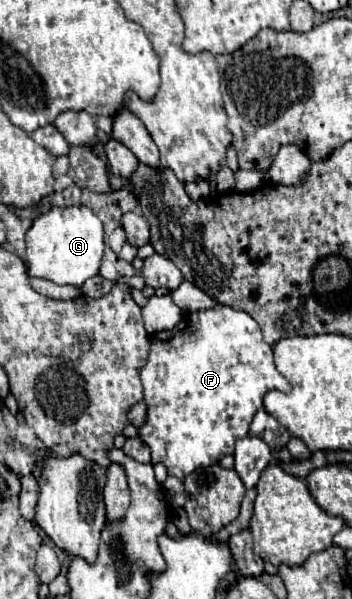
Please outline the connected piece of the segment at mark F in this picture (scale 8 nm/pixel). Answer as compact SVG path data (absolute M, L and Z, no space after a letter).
M217 304L217 306L211 308L211 310L189 312L189 314L185 314L183 322L181 322L179 326L175 326L173 330L153 334L153 336L151 336L149 360L147 360L145 368L141 370L141 382L143 382L143 388L145 388L145 404L147 404L149 412L147 412L147 422L145 422L145 426L139 428L139 438L145 440L145 444L151 448L152 464L159 462L167 464L167 472L169 472L171 476L175 476L175 478L181 478L181 480L183 480L185 476L189 476L195 468L217 464L221 456L233 454L235 440L237 440L237 438L243 438L243 436L249 432L251 420L253 420L255 412L257 412L259 408L263 408L263 396L265 396L269 390L289 392L289 382L277 372L277 368L275 368L275 364L273 364L273 348L263 340L259 324L257 324L247 312L233 310L231 306L225 306L225 304Z

